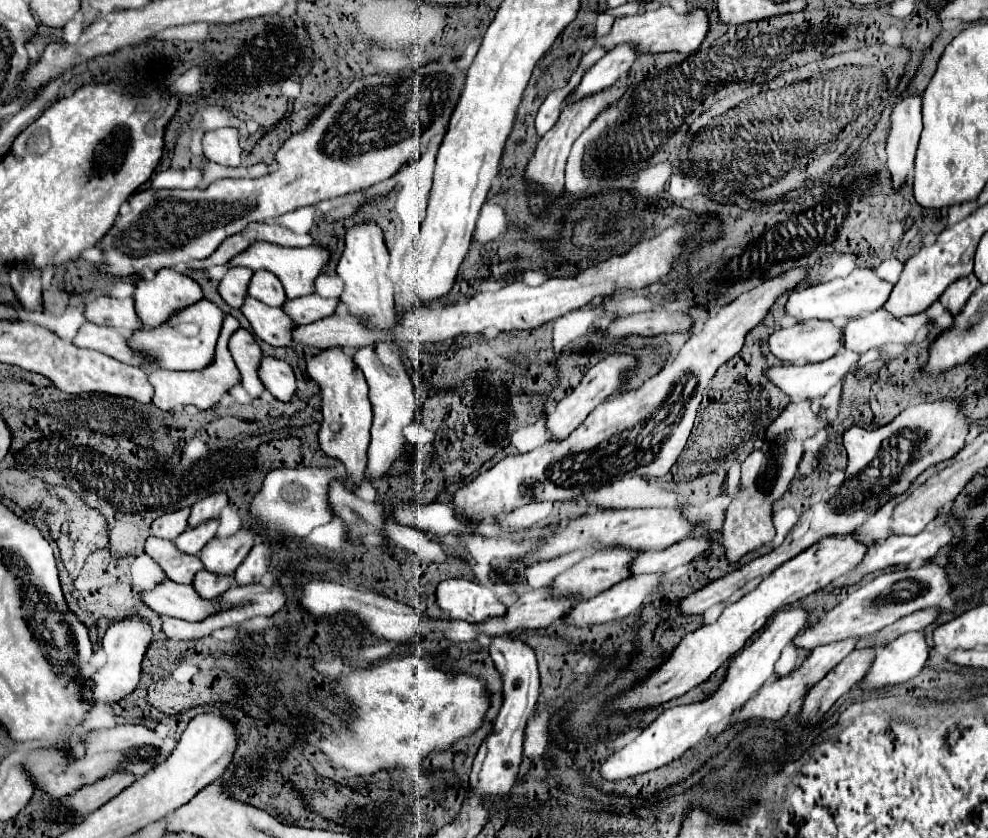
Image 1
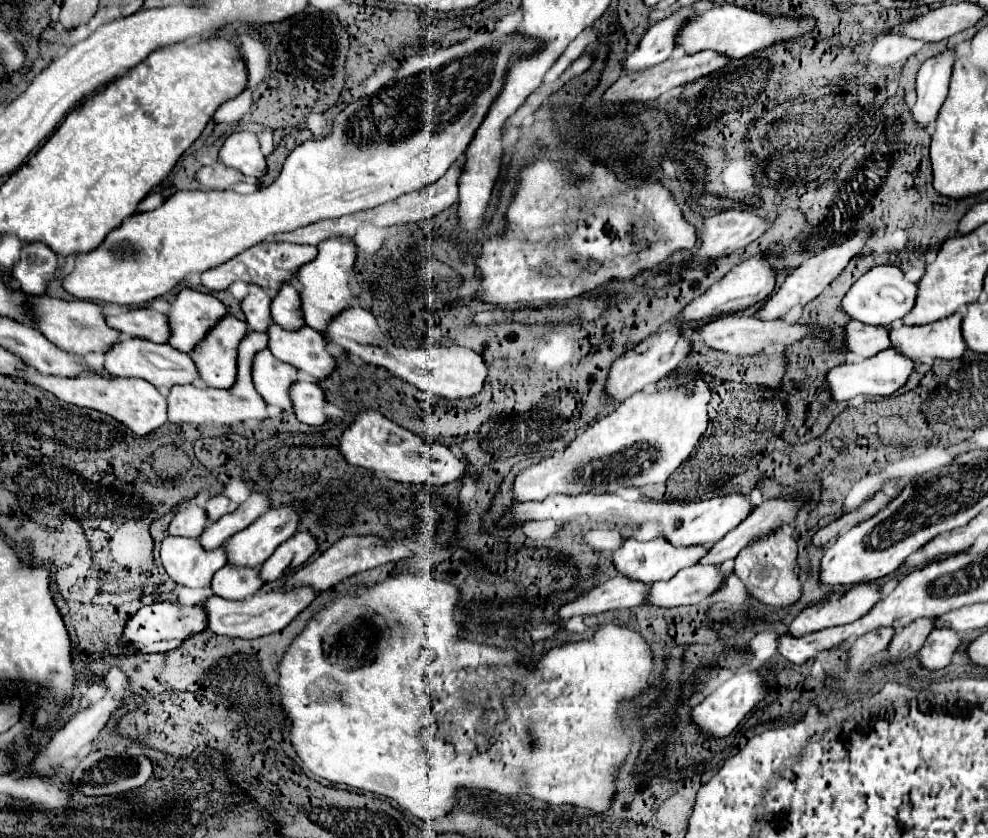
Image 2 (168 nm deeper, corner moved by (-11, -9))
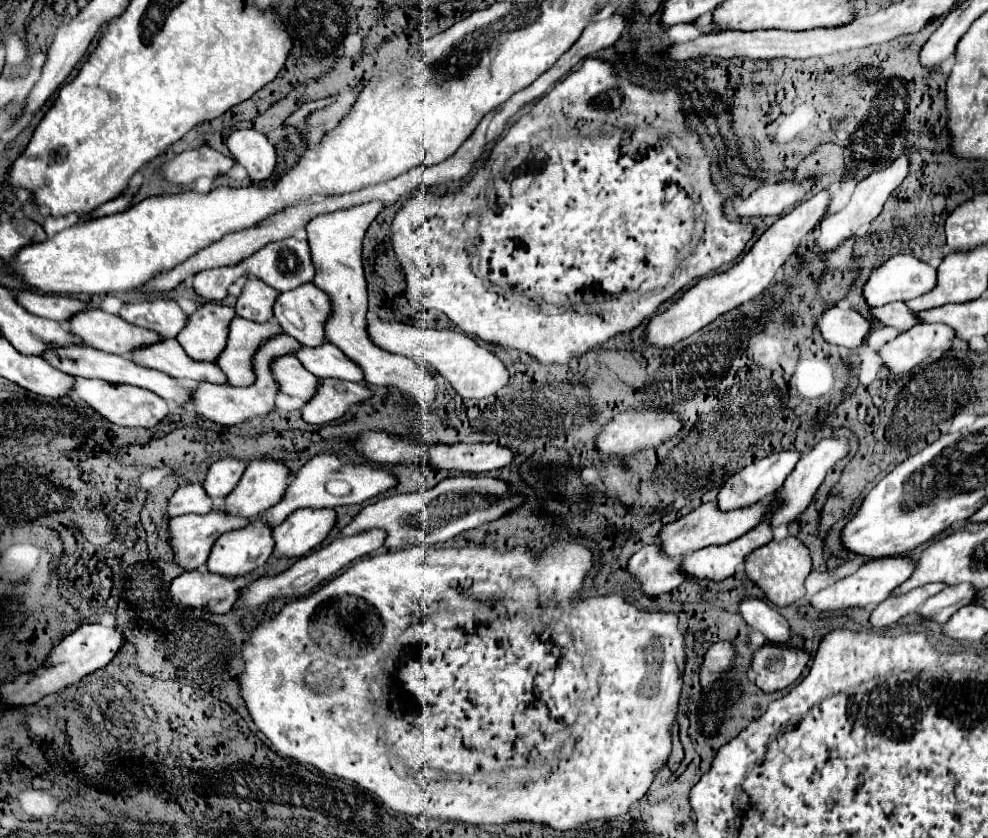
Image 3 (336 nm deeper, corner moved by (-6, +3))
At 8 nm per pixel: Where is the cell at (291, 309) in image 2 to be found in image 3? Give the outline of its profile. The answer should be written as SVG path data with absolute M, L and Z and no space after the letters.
M312 282L282 292L274 304L274 316L282 330L308 348L324 344L324 324L330 310L332 302Z

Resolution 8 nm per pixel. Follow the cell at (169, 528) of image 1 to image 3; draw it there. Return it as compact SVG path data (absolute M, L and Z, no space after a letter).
M186 484L174 492L168 504L170 516L180 514L208 514L212 510L212 500L204 492L202 484Z

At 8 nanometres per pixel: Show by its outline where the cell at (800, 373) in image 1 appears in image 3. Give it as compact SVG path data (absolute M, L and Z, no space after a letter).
M918 324L884 344L880 354L892 376L902 376L930 356L952 350L956 332L944 324Z

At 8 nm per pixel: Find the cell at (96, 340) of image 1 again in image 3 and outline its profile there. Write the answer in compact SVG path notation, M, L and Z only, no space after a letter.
M162 340L148 348L134 350L130 356L136 364L166 372L178 380L194 380L194 382L210 382L210 384L226 384L228 378L220 372L220 366L214 362L192 360L178 340Z

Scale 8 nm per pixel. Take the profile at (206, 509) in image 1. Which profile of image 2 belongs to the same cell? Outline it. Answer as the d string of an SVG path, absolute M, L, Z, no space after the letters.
M217 494L217 496L209 498L209 500L207 500L207 506L205 506L207 516L209 516L209 522L219 520L221 516L233 512L235 508L237 508L237 502L231 502L231 500L229 500L227 496L223 496L223 494Z

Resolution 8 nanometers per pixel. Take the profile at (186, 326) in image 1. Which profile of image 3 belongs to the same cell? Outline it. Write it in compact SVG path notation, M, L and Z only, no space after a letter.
M234 318L230 324L230 336L224 352L216 360L216 364L222 368L222 372L228 376L228 382L232 386L250 386L254 384L254 368L252 360L258 348L282 334L282 328L278 324L256 324L252 320Z

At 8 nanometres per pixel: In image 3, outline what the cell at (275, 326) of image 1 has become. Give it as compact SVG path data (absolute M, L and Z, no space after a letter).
M324 342L318 348L302 346L294 354L308 372L312 372L318 378L338 378L348 382L364 382L364 372L360 366L356 366L340 348L336 348L330 342Z

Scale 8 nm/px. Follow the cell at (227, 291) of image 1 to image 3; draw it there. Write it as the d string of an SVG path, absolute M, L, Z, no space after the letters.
M248 278L236 302L236 314L252 322L268 322L274 316L272 306L276 302L276 296L278 292L272 286L264 284L258 278Z

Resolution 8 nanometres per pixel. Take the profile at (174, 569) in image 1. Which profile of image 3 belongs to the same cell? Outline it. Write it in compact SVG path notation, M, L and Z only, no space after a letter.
M218 508L210 510L208 514L200 514L200 516L198 514L186 514L186 516L172 518L170 520L170 542L172 542L172 548L174 548L176 564L182 566L184 570L196 570L198 566L206 564L210 548L212 548L212 544L216 542L216 538L220 534L244 528L246 524L248 524L248 518L242 518L242 516L236 516L236 514L228 514L228 512L222 512Z

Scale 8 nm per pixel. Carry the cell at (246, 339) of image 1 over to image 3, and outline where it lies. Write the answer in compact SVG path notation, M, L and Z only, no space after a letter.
M294 356L276 358L272 364L272 374L280 386L280 392L302 398L304 402L308 402L320 386L320 378L310 374Z

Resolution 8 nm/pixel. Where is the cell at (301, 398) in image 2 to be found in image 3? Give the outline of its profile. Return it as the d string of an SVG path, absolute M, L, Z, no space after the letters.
M326 378L316 396L302 408L302 418L308 424L326 424L342 418L352 404L360 404L368 398L372 398L368 386Z

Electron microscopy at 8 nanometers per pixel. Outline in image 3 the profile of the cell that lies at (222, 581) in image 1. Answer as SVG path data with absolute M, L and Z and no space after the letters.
M256 518L252 520L248 526L240 528L240 530L232 530L232 532L224 532L216 544L212 546L212 552L208 556L208 570L214 574L222 574L222 576L244 576L250 572L258 572L268 556L274 550L274 540L272 540L272 528L268 528L268 524L264 524L264 520Z

